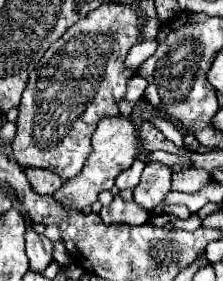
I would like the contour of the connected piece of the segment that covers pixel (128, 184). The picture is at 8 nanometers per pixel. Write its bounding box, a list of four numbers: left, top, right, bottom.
[115,159,145,189]

